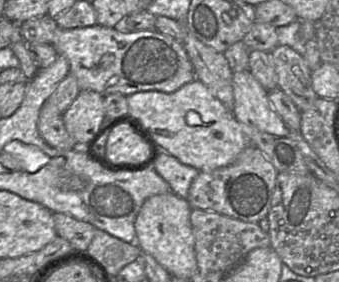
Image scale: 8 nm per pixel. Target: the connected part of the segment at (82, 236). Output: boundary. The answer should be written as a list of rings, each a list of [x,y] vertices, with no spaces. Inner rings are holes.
[[[54,213],[53,220],[58,236],[66,239],[73,248],[88,249],[95,235],[93,225],[63,213]]]

